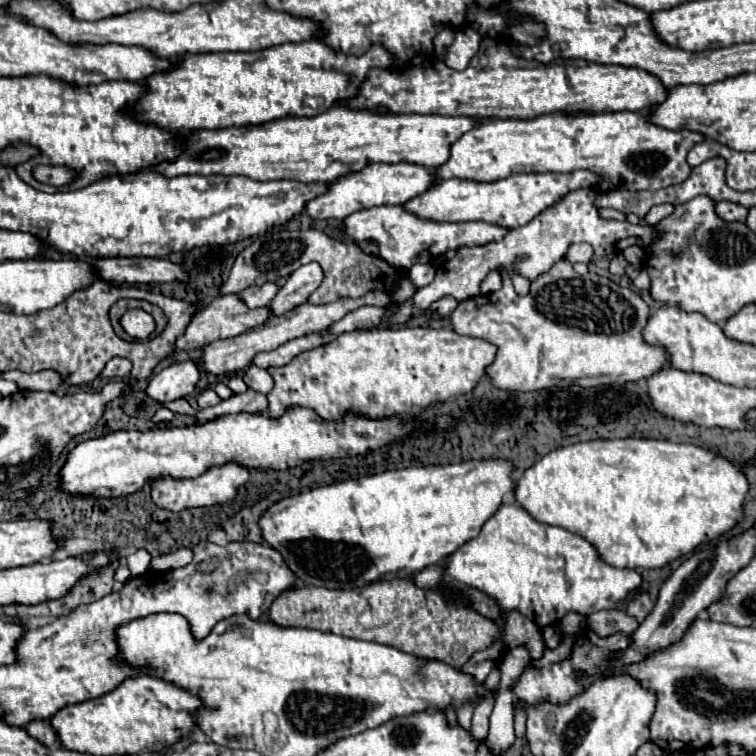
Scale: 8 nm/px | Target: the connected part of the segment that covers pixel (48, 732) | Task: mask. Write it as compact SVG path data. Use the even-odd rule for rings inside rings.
M36 720L36 722L30 722L26 726L26 732L36 738L38 742L42 742L44 746L48 746L50 750L56 750L60 746L60 740L56 738L56 730L52 730L52 724L50 720Z

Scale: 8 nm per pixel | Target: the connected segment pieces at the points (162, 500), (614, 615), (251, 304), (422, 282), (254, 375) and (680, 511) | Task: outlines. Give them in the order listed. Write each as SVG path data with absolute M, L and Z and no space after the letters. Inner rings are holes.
M224 464L220 468L210 468L202 476L194 480L172 480L172 478L158 478L152 482L152 500L156 506L172 512L182 512L188 508L204 508L214 504L226 504L232 502L240 488L246 488L250 482L250 472L238 464Z
M600 610L590 614L586 622L590 630L596 630L596 634L600 634L600 638L608 638L608 634L632 636L638 628L638 622L622 610Z
M272 282L260 284L260 286L250 286L238 294L238 298L248 306L248 308L262 308L268 306L270 300L276 296L278 286Z
M416 264L408 270L408 276L410 276L416 290L430 284L434 280L434 274L436 274L436 270L432 264Z
M254 364L244 372L242 378L248 384L248 388L252 388L256 392L262 392L262 394L268 394L272 390L272 386L274 386L272 376L268 374L268 370L262 370L262 368L254 366Z
M626 438L626 440L578 442L578 444L564 446L564 448L558 448L554 452L546 454L536 466L528 468L522 474L522 478L516 484L514 496L530 512L530 516L536 518L538 522L562 526L562 528L572 530L572 532L580 534L582 538L586 538L590 544L594 544L598 548L598 554L608 564L612 564L616 568L644 568L644 570L648 570L648 568L662 568L680 556L692 554L696 550L696 546L716 540L722 534L736 528L736 524L744 520L744 500L746 500L748 492L750 492L750 482L748 482L748 476L744 474L744 466L736 466L734 462L728 462L728 458L720 458L720 454L712 454L712 450L704 450L696 444L676 444L676 442L668 442L668 440Z

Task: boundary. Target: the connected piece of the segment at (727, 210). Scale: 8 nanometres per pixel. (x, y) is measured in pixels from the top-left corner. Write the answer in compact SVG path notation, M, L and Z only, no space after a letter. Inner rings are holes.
M718 202L716 204L716 214L726 220L726 222L744 222L748 210L740 204L732 204L732 202Z

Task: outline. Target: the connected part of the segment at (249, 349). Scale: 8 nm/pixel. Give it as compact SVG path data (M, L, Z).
M372 290L364 298L356 298L356 300L354 298L340 298L336 302L320 304L320 306L300 304L300 306L296 306L294 310L290 310L282 316L270 316L268 322L264 322L262 326L256 326L254 330L248 330L248 332L244 332L240 336L234 336L234 338L216 340L216 342L204 346L202 348L202 358L198 360L198 364L200 364L202 372L208 372L212 376L220 376L220 374L226 376L226 374L232 374L232 372L242 372L252 364L252 358L258 352L272 352L278 346L286 344L288 340L294 340L294 338L300 338L300 336L306 336L306 334L312 334L312 332L326 330L328 326L332 326L334 322L338 322L340 318L344 318L348 312L352 312L356 308L362 308L362 306L388 308L390 304L392 304L390 296L386 292L380 292L380 290Z

